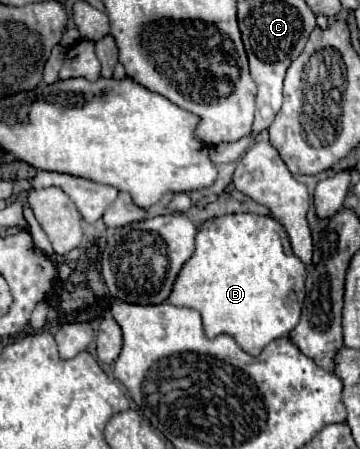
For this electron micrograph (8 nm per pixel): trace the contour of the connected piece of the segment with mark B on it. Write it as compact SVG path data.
M230 214L206 220L200 226L196 234L196 252L182 266L168 302L174 306L198 310L208 338L216 338L218 334L230 334L244 352L258 356L264 346L280 336L288 336L292 328L300 322L304 280L306 268L292 254L286 230L272 216Z

